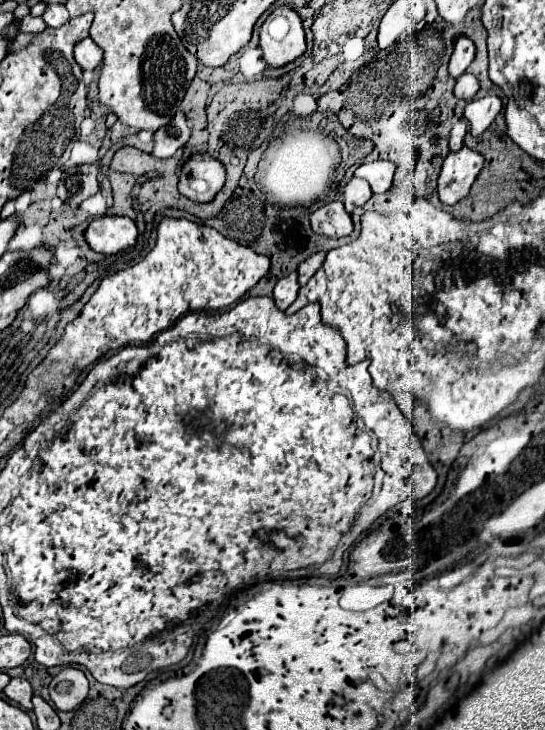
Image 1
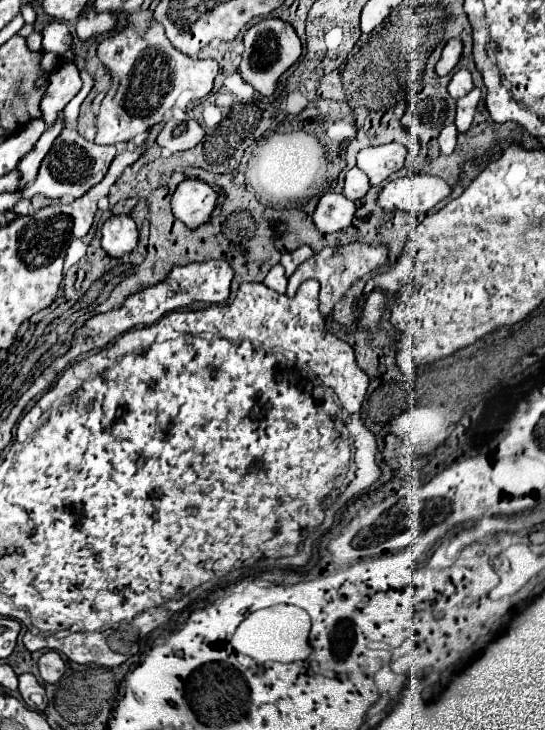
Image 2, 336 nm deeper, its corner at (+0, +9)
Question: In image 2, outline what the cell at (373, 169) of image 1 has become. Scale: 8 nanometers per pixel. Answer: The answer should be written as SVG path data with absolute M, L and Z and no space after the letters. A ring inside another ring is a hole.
M383 144L373 148L363 148L357 154L357 166L369 176L371 186L381 184L393 172L401 170L405 162L405 148L401 144Z

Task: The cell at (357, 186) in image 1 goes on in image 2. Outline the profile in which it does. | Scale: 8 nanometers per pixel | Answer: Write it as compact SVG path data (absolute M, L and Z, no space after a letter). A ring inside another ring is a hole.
M357 166L351 168L347 174L345 174L345 188L343 188L343 194L349 198L349 200L359 200L367 194L367 190L371 188L369 180L367 180L367 174L363 170L359 170Z

